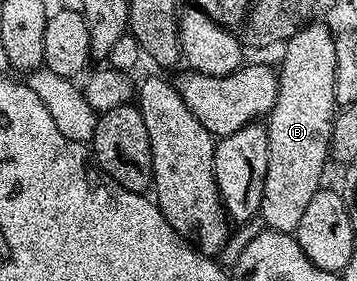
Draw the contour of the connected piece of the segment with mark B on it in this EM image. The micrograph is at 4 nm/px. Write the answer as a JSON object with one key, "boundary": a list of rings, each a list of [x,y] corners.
{"boundary":[[[314,20],[295,36],[284,43],[285,55],[281,58],[277,81],[277,102],[267,116],[267,176],[263,180],[263,200],[261,201],[260,221],[268,229],[284,234],[293,234],[299,228],[299,220],[306,210],[311,196],[322,189],[321,177],[325,174],[325,161],[330,161],[329,145],[333,131],[333,119],[339,113],[336,102],[336,56],[335,40],[324,21]]]}

